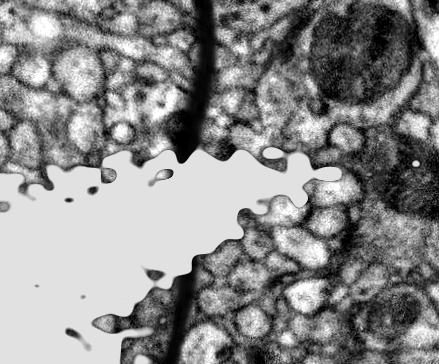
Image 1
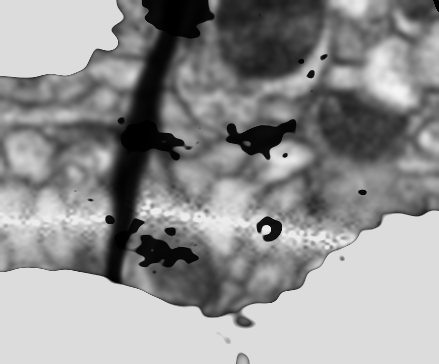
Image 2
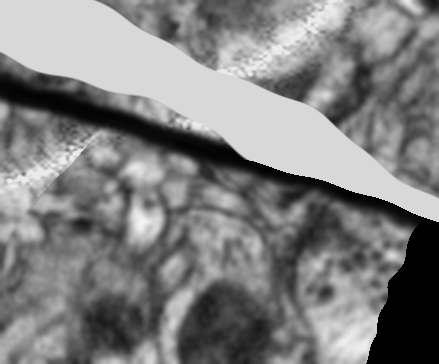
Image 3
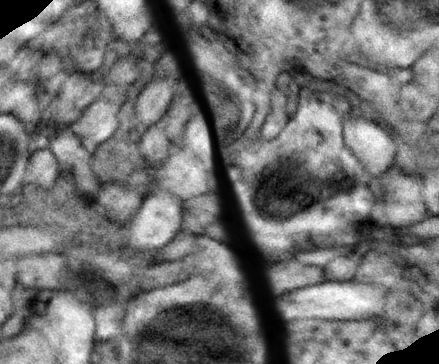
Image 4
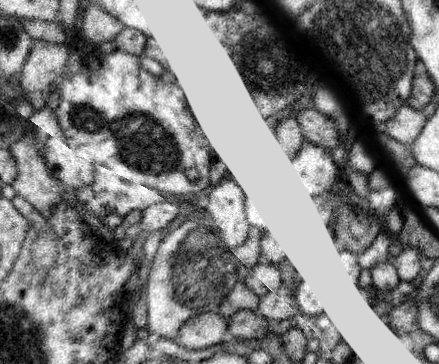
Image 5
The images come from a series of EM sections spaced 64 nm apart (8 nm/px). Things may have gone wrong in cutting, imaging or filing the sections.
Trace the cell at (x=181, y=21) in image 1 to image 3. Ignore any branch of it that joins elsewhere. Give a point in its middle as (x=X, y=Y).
(x=387, y=136)

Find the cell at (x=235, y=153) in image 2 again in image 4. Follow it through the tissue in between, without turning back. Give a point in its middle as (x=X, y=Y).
(x=205, y=209)

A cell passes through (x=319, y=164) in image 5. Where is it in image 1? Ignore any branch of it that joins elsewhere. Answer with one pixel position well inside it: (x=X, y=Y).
(x=275, y=207)

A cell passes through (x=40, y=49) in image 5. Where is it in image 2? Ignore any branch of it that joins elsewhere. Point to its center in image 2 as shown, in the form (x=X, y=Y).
(x=28, y=151)

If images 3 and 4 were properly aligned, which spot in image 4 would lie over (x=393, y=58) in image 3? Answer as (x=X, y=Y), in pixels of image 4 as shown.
(x=396, y=229)

